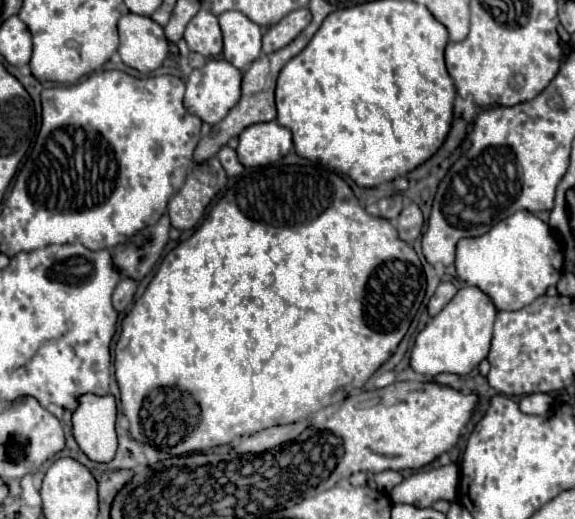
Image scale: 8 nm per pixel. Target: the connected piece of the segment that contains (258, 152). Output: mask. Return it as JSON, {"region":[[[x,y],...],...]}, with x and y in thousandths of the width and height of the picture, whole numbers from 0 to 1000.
{"region":[[[483,235],[438,239],[417,258],[414,308],[424,320],[463,320],[483,312],[508,285],[508,254]]]}

